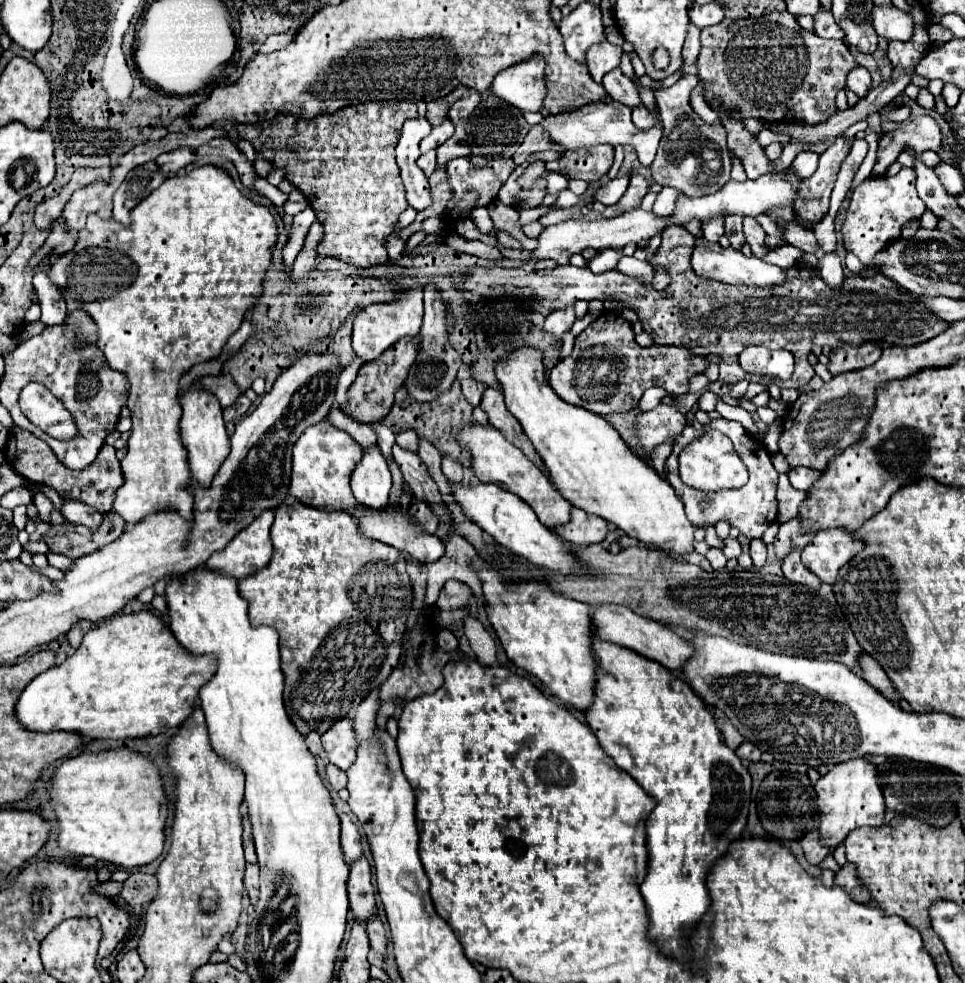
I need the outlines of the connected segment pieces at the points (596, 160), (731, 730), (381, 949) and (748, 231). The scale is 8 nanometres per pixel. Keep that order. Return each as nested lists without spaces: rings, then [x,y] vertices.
[[[600,144],[577,151],[566,151],[559,159],[547,162],[547,170],[559,172],[567,178],[581,178],[587,184],[599,182],[614,161],[614,147]]]
[[[729,720],[721,726],[721,732],[723,732],[725,742],[727,742],[727,746],[729,746],[731,750],[737,750],[737,748],[739,748],[739,744],[743,742],[743,736],[739,734],[739,730],[737,730],[735,726],[731,726],[731,722],[729,722]]]
[[[371,918],[367,922],[367,934],[369,934],[369,944],[371,944],[373,952],[377,952],[379,956],[385,956],[385,952],[387,952],[387,936],[385,936],[385,928],[383,928],[379,918]]]
[[[743,218],[743,234],[745,234],[745,238],[747,238],[747,242],[749,242],[749,246],[757,258],[763,258],[769,252],[765,248],[765,236],[767,234],[755,222],[755,218]]]

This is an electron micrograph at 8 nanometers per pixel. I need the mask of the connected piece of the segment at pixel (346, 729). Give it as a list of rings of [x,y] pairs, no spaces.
[[[351,716],[337,720],[321,736],[321,742],[323,742],[323,748],[329,756],[329,762],[339,766],[341,770],[347,770],[357,758],[357,742],[355,742],[353,726],[351,726]]]

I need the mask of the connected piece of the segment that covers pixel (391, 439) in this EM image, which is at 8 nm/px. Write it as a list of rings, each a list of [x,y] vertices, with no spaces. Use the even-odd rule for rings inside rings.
[[[371,424],[373,426],[373,430],[377,432],[377,436],[379,436],[379,448],[381,448],[381,452],[385,454],[385,458],[389,460],[391,458],[391,448],[393,448],[393,444],[395,444],[395,434],[391,434],[391,430],[387,428],[387,426],[383,426],[383,424]]]

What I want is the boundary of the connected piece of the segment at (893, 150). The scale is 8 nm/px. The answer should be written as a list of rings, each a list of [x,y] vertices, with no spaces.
[[[915,116],[913,120],[901,124],[897,130],[885,132],[879,142],[877,162],[873,166],[873,174],[883,176],[897,156],[905,150],[915,150],[917,154],[925,150],[937,152],[941,148],[941,132],[937,122],[931,116]]]

